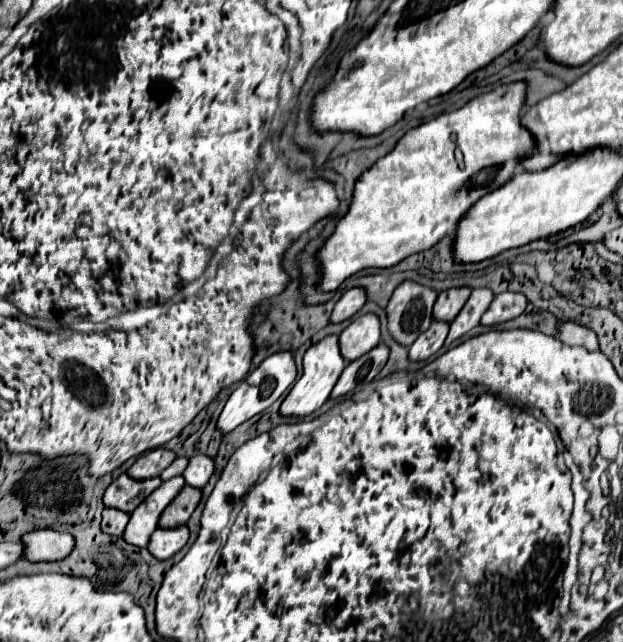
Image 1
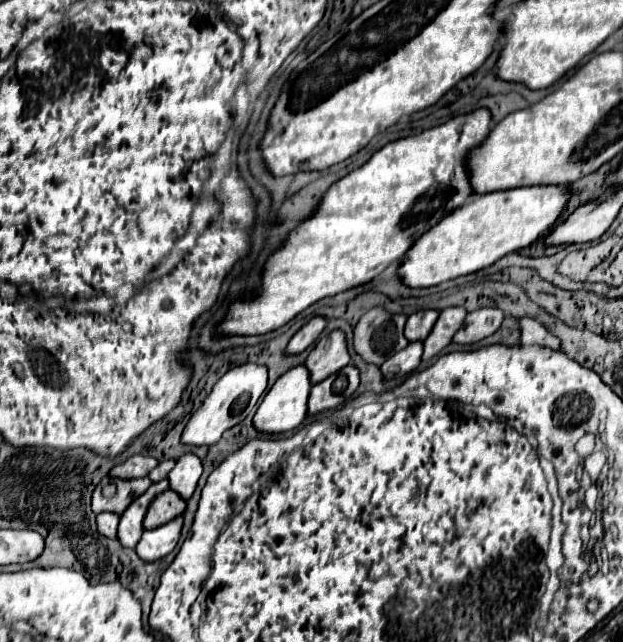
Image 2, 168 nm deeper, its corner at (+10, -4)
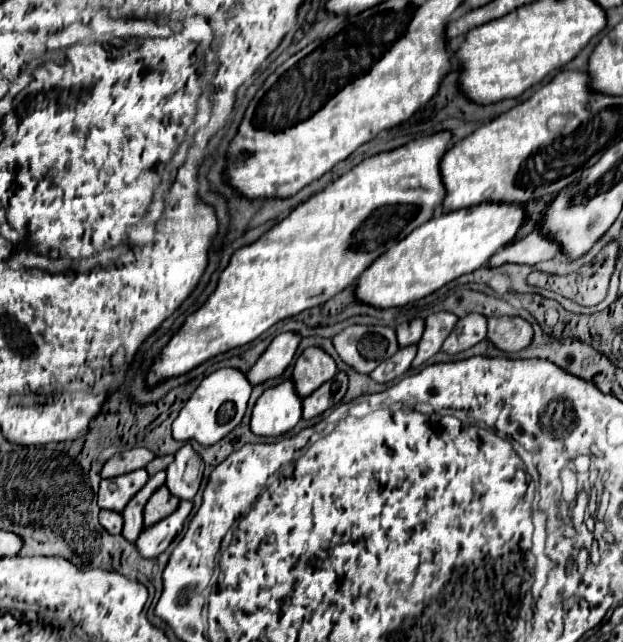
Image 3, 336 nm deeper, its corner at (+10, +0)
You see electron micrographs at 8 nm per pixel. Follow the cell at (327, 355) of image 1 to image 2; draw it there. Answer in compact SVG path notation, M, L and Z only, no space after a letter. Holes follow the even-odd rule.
M305 365L293 367L287 373L283 373L275 385L267 391L267 395L263 397L255 417L253 417L253 427L261 433L287 433L293 431L301 425L301 421L307 415L307 399L309 399L309 391L311 391L311 381L307 375Z

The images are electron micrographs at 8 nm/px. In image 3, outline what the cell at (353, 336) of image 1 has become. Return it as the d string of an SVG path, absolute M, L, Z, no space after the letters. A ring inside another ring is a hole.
M307 347L293 369L295 387L301 397L311 395L317 387L321 387L325 381L329 381L337 373L337 365L333 357L321 349L321 347Z

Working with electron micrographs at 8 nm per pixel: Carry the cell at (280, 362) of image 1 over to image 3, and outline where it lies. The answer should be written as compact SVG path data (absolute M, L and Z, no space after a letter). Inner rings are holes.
M225 367L201 381L201 385L195 389L195 393L189 397L185 407L181 409L179 417L173 421L173 439L177 441L197 441L205 447L215 445L219 439L223 439L229 431L239 425L239 421L245 415L247 401L251 395L253 385L249 383L247 375L241 369Z

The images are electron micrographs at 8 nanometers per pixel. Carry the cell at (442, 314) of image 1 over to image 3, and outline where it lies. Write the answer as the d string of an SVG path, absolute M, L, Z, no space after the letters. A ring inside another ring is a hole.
M417 317L413 321L407 321L407 323L401 323L397 327L397 341L401 347L407 347L407 345L413 345L413 343L419 343L421 339L421 333L425 329L425 319Z

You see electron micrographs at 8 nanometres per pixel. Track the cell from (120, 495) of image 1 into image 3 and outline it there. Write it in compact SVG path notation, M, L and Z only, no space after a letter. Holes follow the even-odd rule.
M145 469L133 471L129 475L121 477L111 477L103 479L99 487L99 507L101 509L111 509L111 511L123 511L129 499L149 481L149 475Z

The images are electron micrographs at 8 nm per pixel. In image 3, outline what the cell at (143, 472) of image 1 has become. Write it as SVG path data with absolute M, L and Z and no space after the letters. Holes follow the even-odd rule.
M131 449L131 451L123 451L113 455L101 471L101 477L117 477L117 475L125 475L137 469L143 469L155 455L149 449Z

